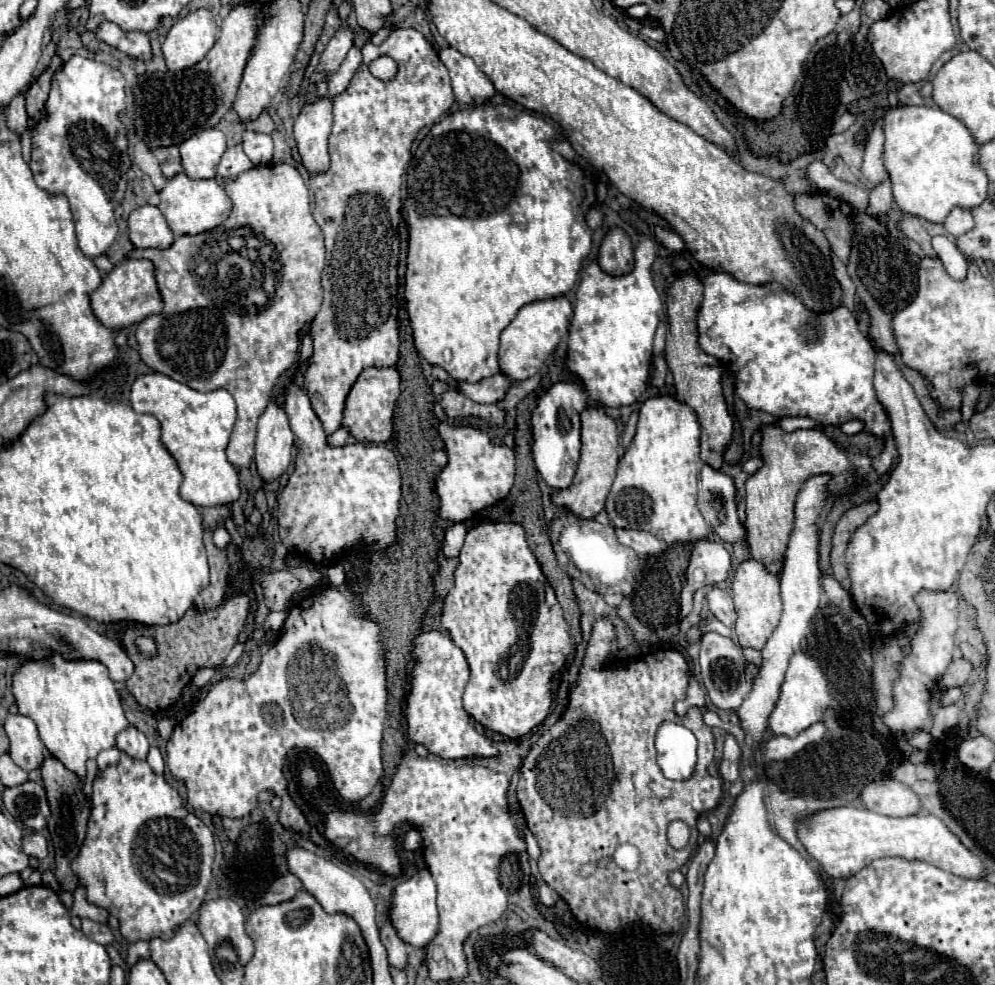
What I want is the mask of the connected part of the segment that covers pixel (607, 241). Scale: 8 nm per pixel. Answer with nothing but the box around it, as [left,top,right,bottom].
[599,227,633,277]

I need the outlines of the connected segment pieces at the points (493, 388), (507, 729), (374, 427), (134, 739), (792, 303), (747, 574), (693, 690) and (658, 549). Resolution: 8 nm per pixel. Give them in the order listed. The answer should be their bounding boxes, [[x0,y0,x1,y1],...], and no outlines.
[[457,373,513,403],[441,519,571,739],[343,367,401,443],[117,725,149,759],[697,273,897,475],[731,559,781,649],[687,673,705,709],[615,529,663,557]]

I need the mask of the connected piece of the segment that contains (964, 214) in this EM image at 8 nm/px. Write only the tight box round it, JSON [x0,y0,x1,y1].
[943,207,973,237]

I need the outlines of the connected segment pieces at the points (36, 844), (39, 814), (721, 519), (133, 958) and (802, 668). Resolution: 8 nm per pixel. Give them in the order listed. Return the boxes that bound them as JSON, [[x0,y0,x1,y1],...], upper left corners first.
[[23,833,47,859],[3,781,51,831],[697,465,747,545],[127,941,149,965],[769,651,831,737]]

